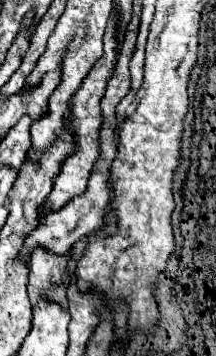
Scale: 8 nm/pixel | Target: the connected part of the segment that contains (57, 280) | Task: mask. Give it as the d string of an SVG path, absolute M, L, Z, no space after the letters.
M41 247L35 249L35 253L31 255L31 263L29 263L29 283L27 283L27 295L31 299L31 305L39 303L39 299L51 299L55 303L61 303L67 305L65 301L65 289L67 289L67 259L69 255L65 257L59 257L59 255L53 255Z

